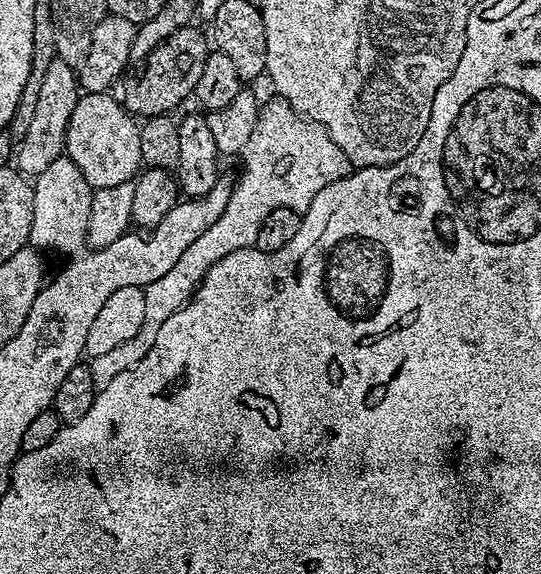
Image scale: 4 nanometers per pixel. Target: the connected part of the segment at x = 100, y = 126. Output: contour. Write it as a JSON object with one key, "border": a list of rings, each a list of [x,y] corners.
{"border":[[[110,92],[83,93],[69,118],[65,153],[77,163],[92,190],[132,183],[144,168],[140,122],[123,108],[122,100],[114,101],[111,96]]]}

